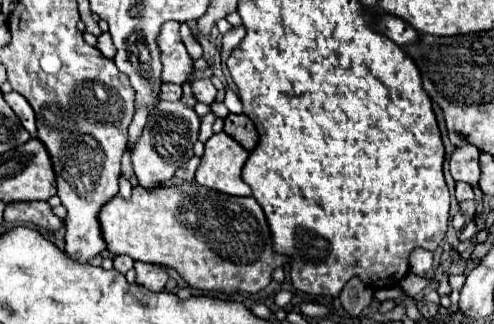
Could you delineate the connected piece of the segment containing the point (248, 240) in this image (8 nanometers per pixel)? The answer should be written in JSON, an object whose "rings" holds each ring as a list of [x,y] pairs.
{"rings":[[[199,184],[161,186],[157,190],[145,190],[137,186],[133,188],[133,196],[129,200],[115,196],[111,204],[105,204],[101,212],[101,226],[111,254],[117,256],[127,254],[133,260],[171,266],[183,276],[183,280],[191,288],[199,290],[225,294],[231,292],[255,294],[271,284],[275,268],[283,268],[291,262],[289,256],[275,252],[269,224],[265,220],[263,208],[257,204],[255,198],[235,198],[203,188]]]}

